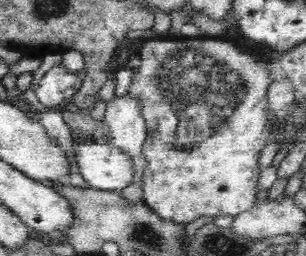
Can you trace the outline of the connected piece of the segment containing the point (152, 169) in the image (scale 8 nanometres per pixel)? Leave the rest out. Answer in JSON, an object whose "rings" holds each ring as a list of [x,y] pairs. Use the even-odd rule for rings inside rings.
{"rings":[[[155,37],[146,40],[140,48],[141,65],[127,93],[135,93],[143,99],[143,117],[147,121],[143,199],[164,219],[188,223],[202,216],[236,217],[253,208],[262,191],[259,158],[273,123],[265,91],[273,80],[268,79],[264,70],[265,59],[253,56],[251,51],[229,38],[193,37],[173,41]]]}

